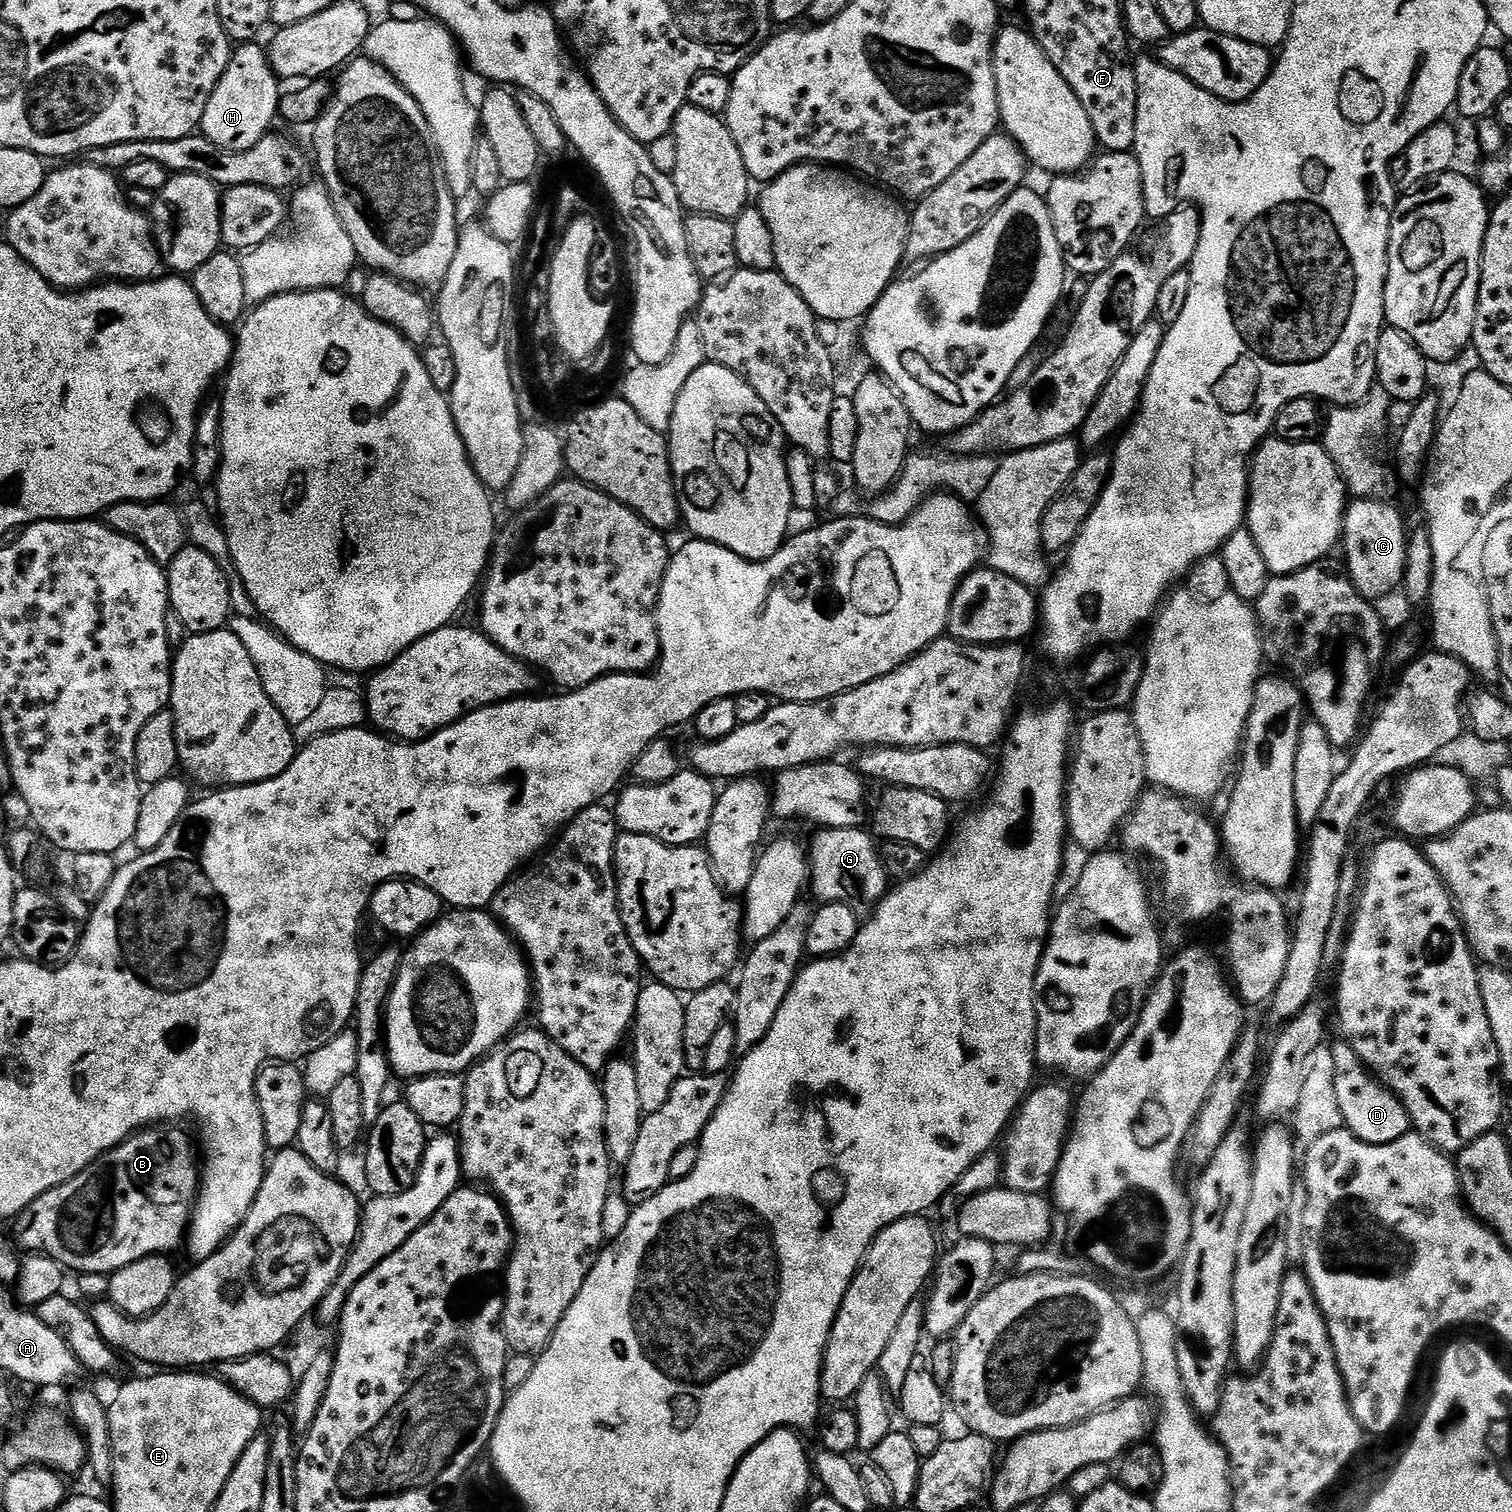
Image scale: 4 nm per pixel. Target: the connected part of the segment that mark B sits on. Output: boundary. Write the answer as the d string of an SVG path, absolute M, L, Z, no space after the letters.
M153 1126L143 1129L123 1140L116 1148L112 1148L104 1156L98 1157L96 1161L86 1170L82 1170L74 1178L62 1182L62 1186L54 1186L46 1190L27 1208L25 1212L20 1213L16 1224L16 1236L14 1240L17 1245L20 1244L28 1254L43 1254L54 1258L65 1270L76 1271L76 1274L89 1272L90 1274L102 1274L108 1276L113 1272L122 1270L130 1266L130 1262L138 1262L142 1258L159 1256L161 1254L172 1254L176 1247L183 1245L186 1240L189 1223L192 1219L192 1209L196 1207L196 1198L200 1190L200 1181L202 1179L201 1169L198 1167L198 1156L192 1153L192 1140L183 1132L180 1126Z

